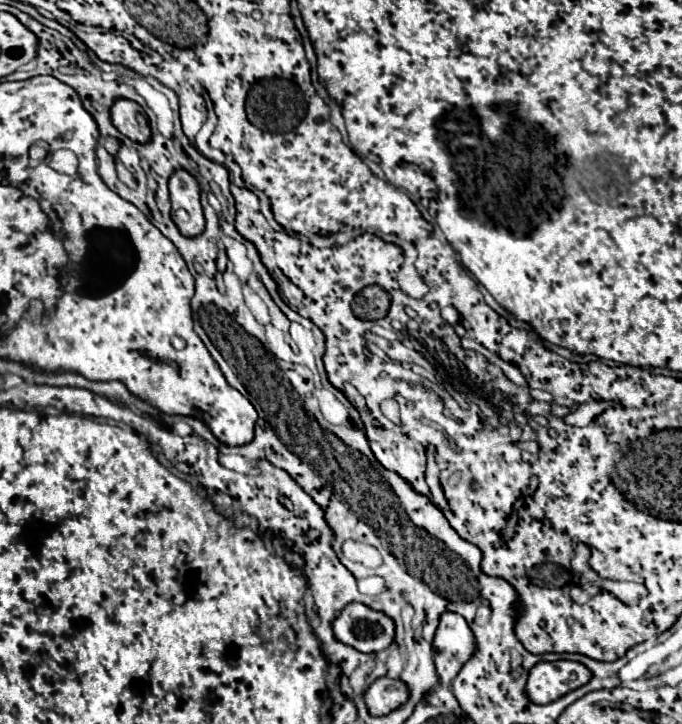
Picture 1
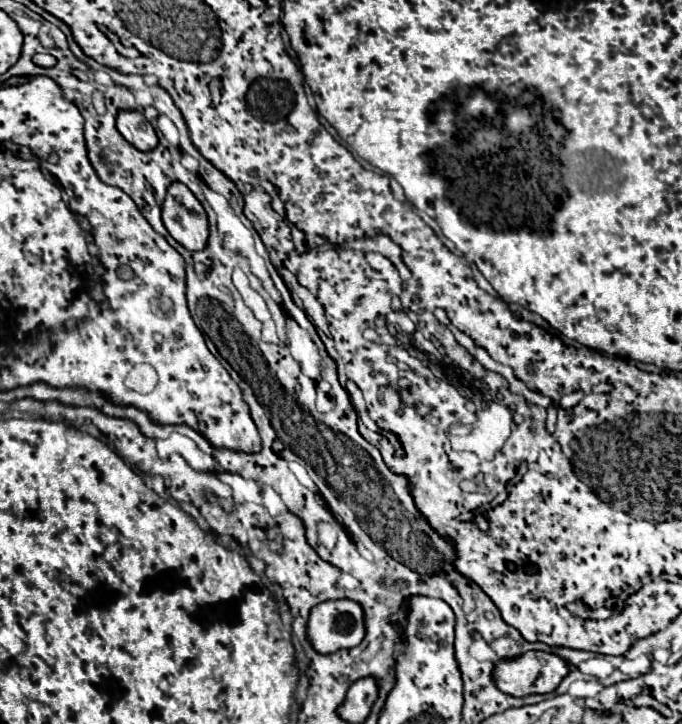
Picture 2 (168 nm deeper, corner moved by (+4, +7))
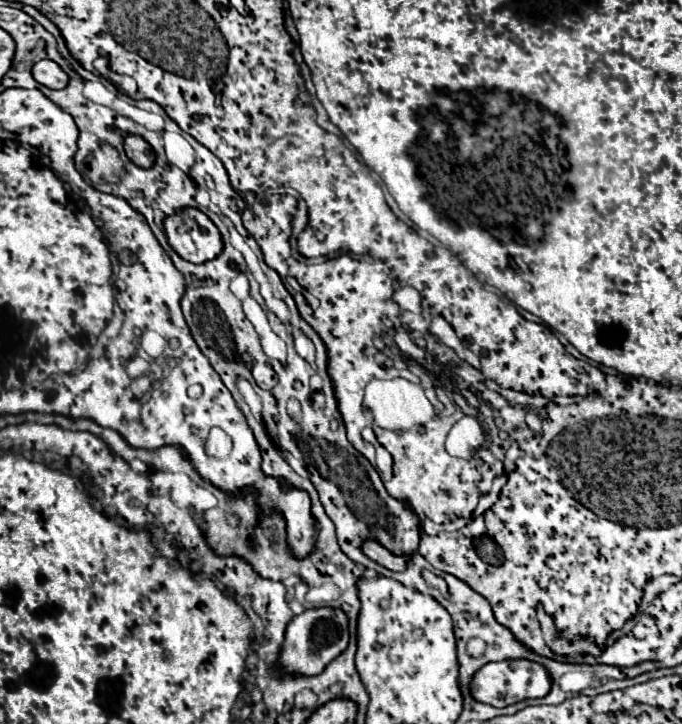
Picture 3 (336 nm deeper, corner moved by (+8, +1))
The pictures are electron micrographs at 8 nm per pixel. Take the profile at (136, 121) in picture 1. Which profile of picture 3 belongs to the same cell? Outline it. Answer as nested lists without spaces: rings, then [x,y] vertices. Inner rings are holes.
[[[129,133],[125,137],[125,153],[139,167],[151,167],[155,161],[155,153],[153,153],[151,145],[143,137],[133,135],[133,133]]]

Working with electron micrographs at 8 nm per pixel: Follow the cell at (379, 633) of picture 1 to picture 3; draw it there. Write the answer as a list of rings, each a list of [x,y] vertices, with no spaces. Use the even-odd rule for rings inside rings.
[[[333,607],[305,609],[303,613],[295,615],[287,627],[285,645],[281,647],[279,663],[287,673],[317,675],[347,649],[347,643],[349,643],[349,621],[341,609]]]

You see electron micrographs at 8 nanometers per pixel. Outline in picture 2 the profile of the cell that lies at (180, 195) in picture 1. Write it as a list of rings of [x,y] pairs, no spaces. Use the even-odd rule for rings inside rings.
[[[173,183],[163,201],[163,225],[189,251],[201,251],[209,239],[209,219],[201,201],[183,185]]]

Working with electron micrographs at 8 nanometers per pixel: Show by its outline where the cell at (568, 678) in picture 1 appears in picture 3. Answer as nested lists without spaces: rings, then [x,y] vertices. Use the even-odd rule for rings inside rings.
[[[509,659],[509,661],[499,661],[499,663],[487,663],[475,673],[473,683],[471,683],[473,697],[493,707],[507,707],[525,699],[545,697],[549,691],[551,691],[549,671],[543,665],[529,659]]]

